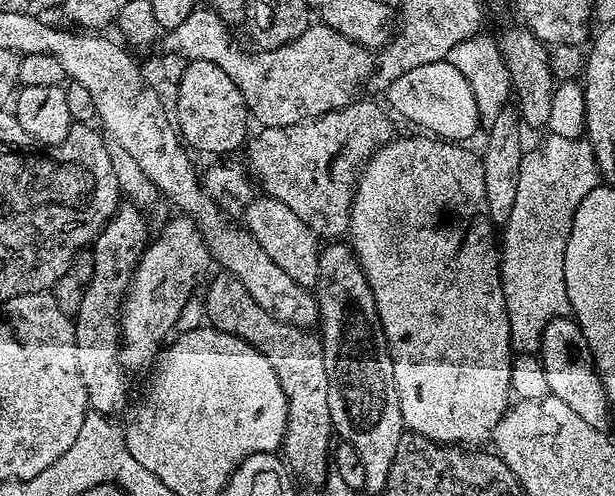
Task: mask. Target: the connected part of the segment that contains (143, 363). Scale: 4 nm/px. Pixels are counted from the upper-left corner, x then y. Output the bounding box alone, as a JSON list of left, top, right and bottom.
[118,215,210,371]

